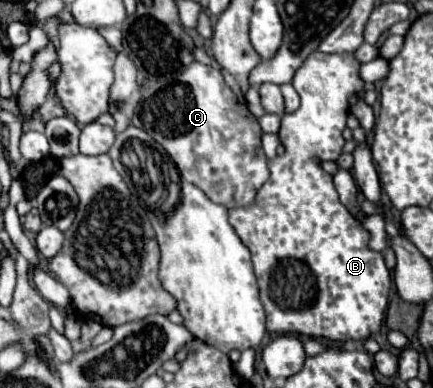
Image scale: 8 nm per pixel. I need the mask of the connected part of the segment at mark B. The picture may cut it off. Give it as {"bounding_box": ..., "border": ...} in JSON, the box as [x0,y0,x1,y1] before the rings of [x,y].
{"bounding_box":[228,51,390,341],"border":[[[314,51],[304,61],[304,65],[296,71],[292,79],[292,85],[298,91],[302,105],[296,111],[282,115],[282,127],[278,133],[282,145],[286,147],[286,153],[282,157],[268,159],[270,179],[258,189],[254,203],[228,211],[230,225],[236,229],[238,237],[252,253],[268,331],[348,341],[370,339],[382,327],[390,291],[390,271],[384,265],[384,257],[368,249],[368,233],[340,203],[332,175],[328,175],[320,167],[322,161],[336,161],[342,153],[342,131],[350,113],[348,97],[360,91],[364,85],[358,75],[358,67],[360,63],[352,57],[352,53],[328,55]]]}

